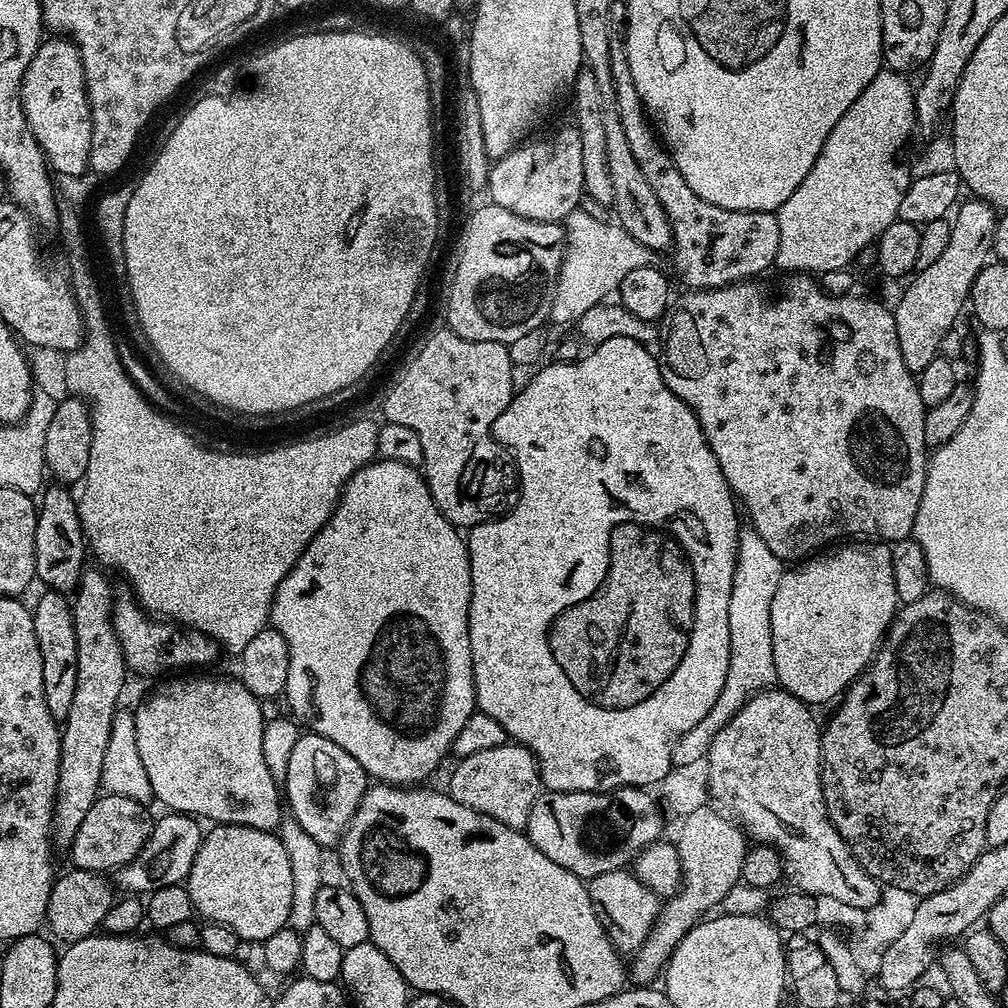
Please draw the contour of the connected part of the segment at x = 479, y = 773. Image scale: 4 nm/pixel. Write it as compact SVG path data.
M509 742L490 750L478 750L478 754L459 757L456 769L448 780L446 791L462 806L478 810L511 828L527 829L530 806L542 791L540 762L529 748Z

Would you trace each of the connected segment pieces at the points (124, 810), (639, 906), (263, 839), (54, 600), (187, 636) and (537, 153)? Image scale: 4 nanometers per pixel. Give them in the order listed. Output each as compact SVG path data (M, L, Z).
M111 794L97 796L94 806L90 806L90 814L86 814L82 826L78 826L78 834L70 849L71 863L83 871L108 874L134 859L148 841L154 823L144 808L147 807L139 800Z
M624 868L598 874L593 880L587 881L587 886L590 902L596 907L596 913L600 915L602 926L616 951L621 954L635 953L654 926L656 916L662 907L661 897L654 895L636 877L635 871Z
M216 824L209 827L200 841L200 849L194 858L194 866L190 866L190 874L186 881L189 898L193 909L205 917L205 921L221 924L234 932L239 939L263 942L276 931L280 931L288 923L291 912L291 894L294 879L290 870L290 859L275 831L263 832L250 826L237 824Z
M41 591L36 605L31 605L34 634L38 638L38 650L42 654L42 686L46 694L46 706L50 706L52 719L62 722L68 717L72 691L76 685L78 666L78 642L74 634L74 618L69 597L62 592Z
M131 595L115 597L114 603L112 605L112 625L114 630L118 634L118 642L122 646L122 654L124 655L124 667L129 673L137 672L140 676L156 676L159 672L168 672L171 668L192 668L188 670L196 670L199 664L208 664L212 659L215 658L216 652L218 653L218 645L215 640L204 635L203 632L197 632L195 628L181 627L181 625L175 622L169 622L163 618L153 618L149 613L145 612L143 608L140 607L139 603Z
M568 126L557 136L531 140L521 143L491 165L486 192L492 195L489 196L491 203L527 220L547 224L564 222L572 211L579 209L580 197L585 195L580 136L575 127Z

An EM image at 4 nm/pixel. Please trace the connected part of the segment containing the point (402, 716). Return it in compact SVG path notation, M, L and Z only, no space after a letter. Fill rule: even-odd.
M377 458L360 468L348 479L348 485L340 493L340 501L326 526L318 530L290 574L282 578L272 599L271 627L278 629L282 638L286 638L286 646L290 650L290 674L286 678L283 695L288 696L293 714L308 727L305 729L309 733L330 738L330 742L342 746L342 750L358 761L373 781L408 786L413 783L412 772L434 771L440 759L451 753L454 738L458 738L458 730L462 730L473 712L477 711L468 633L471 597L472 575L465 537L438 510L423 475L413 465L383 458Z

